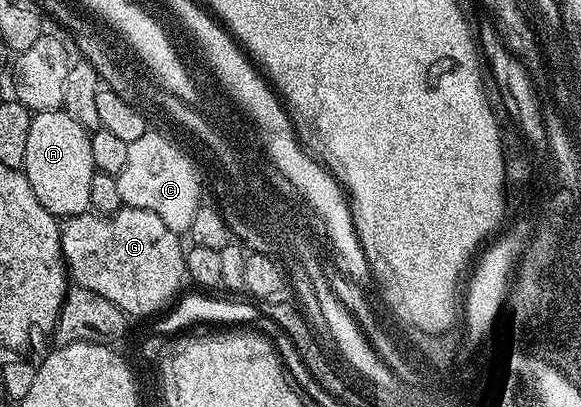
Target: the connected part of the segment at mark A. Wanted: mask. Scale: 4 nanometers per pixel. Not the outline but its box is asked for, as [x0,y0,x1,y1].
[23,110,96,218]

